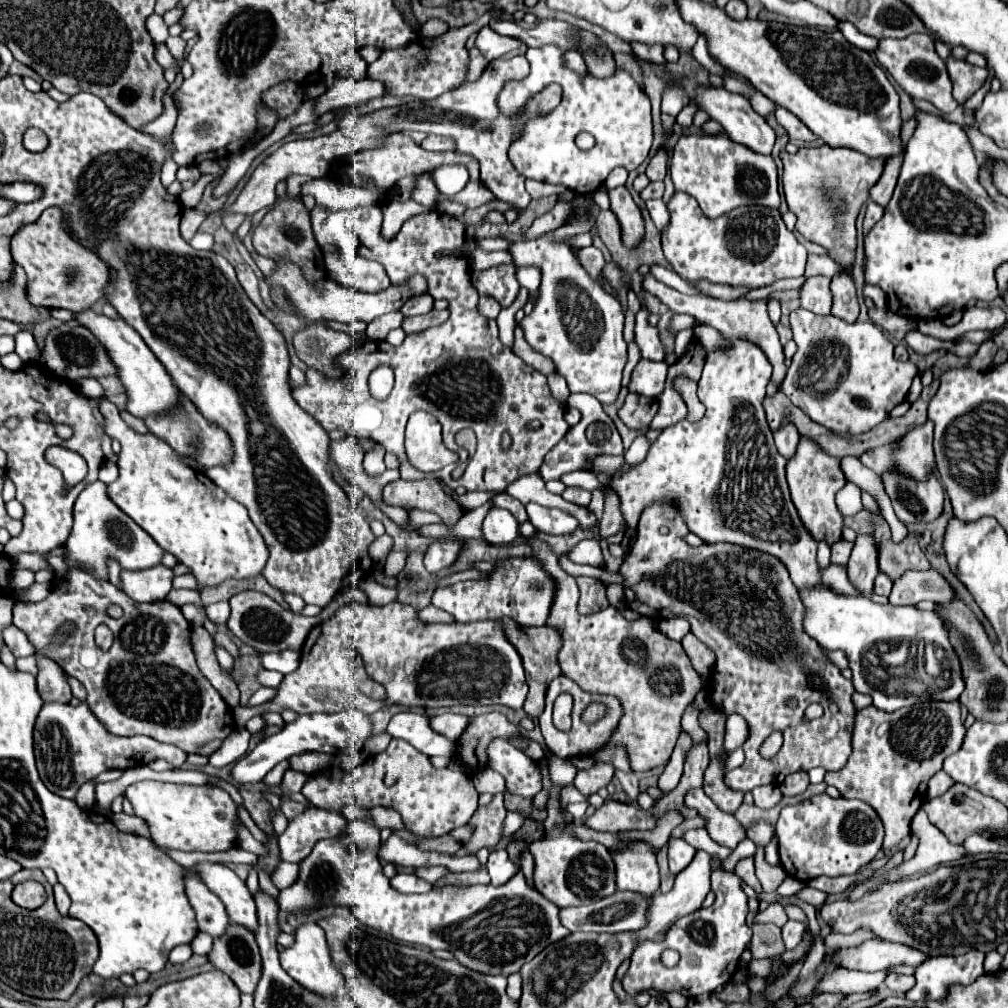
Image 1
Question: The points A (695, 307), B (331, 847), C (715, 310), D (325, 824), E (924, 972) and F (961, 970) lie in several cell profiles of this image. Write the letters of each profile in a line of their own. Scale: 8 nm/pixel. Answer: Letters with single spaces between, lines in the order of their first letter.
A C
B
D
E F

